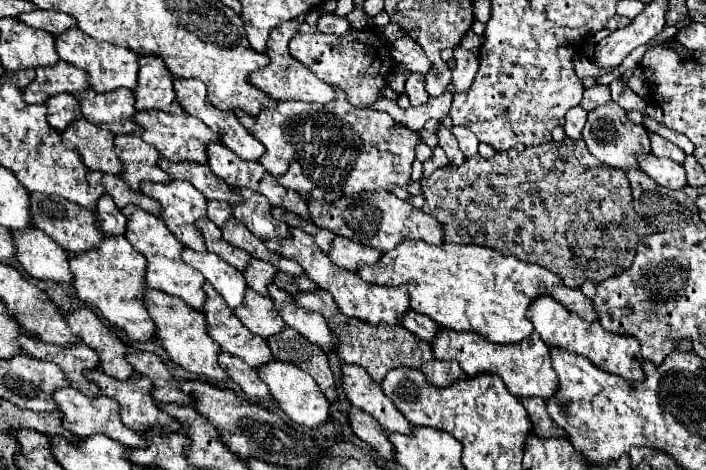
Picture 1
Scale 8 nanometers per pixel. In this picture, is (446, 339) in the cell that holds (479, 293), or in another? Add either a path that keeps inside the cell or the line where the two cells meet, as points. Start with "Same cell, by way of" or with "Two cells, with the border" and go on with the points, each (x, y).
Two cells, with the border (440, 327), (453, 329), (457, 332), (473, 331), (483, 335), (487, 340), (499, 344), (521, 342), (521, 340), (530, 336), (530, 333), (534, 331)

